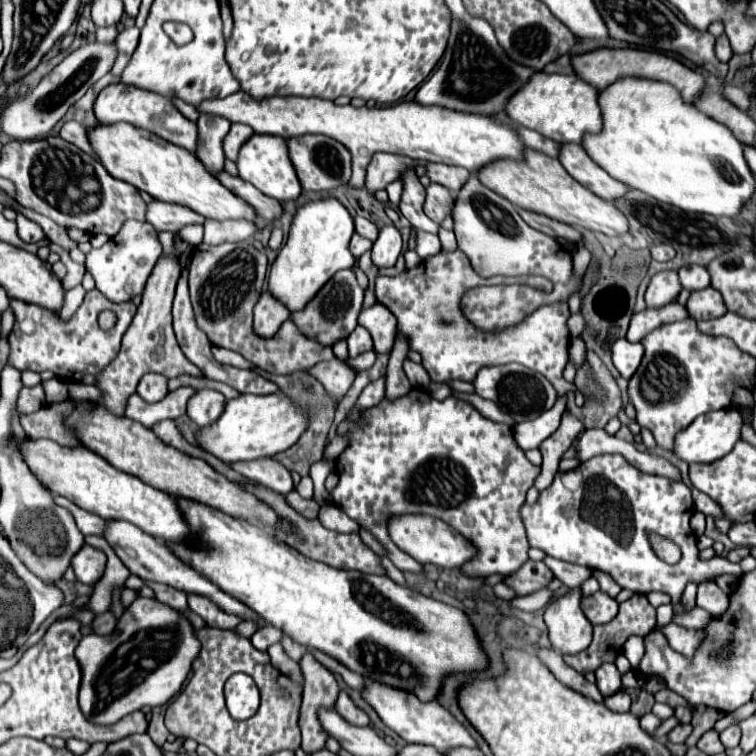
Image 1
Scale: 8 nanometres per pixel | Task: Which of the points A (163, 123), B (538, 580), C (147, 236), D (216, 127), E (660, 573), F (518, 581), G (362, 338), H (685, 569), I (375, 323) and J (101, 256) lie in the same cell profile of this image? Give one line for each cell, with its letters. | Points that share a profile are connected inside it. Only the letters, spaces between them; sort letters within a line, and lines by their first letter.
A
B F
C J
D
E H
G
I

